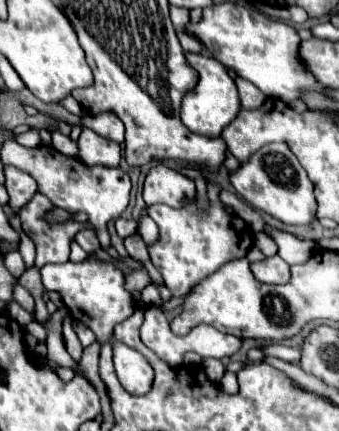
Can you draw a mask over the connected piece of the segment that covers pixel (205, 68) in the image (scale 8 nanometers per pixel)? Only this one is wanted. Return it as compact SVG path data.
M186 53L186 61L190 61L192 69L196 69L198 83L182 99L182 111L180 111L182 123L190 131L204 135L204 137L220 137L222 129L230 125L240 113L240 95L238 95L236 83L228 75L226 67L214 57L206 57L200 53Z

